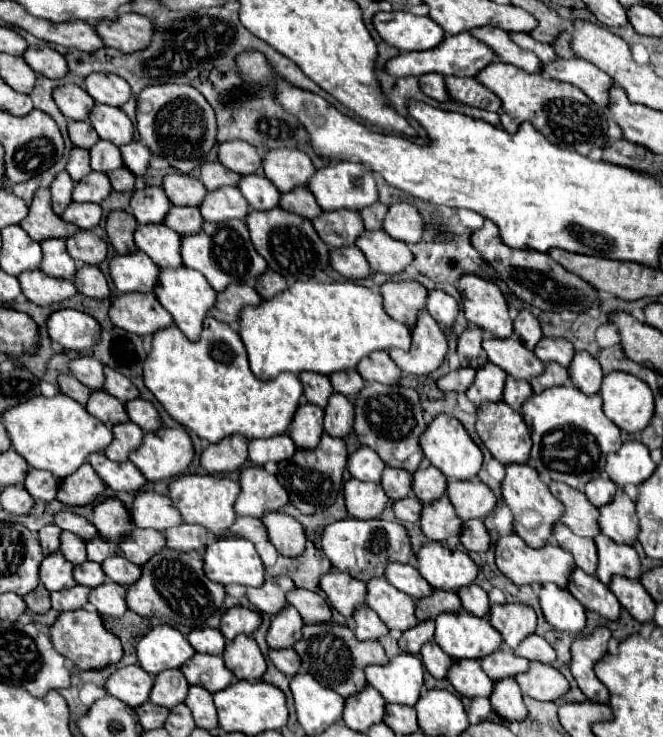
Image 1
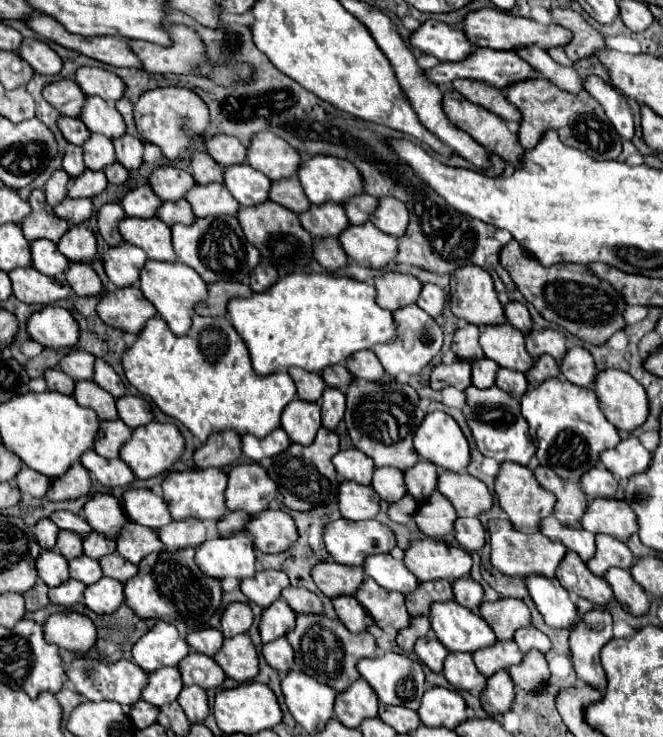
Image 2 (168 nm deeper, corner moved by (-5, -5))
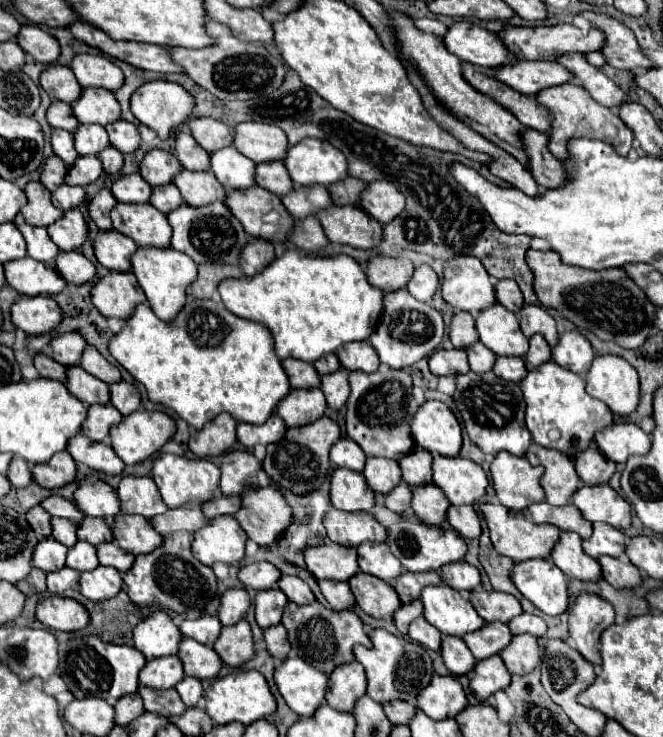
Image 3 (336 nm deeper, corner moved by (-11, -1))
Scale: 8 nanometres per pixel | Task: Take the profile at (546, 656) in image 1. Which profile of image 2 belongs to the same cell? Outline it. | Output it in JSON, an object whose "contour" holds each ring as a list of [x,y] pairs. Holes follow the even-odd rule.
{"contour":[[[535,626],[519,628],[519,630],[515,632],[513,640],[517,642],[517,646],[519,646],[519,650],[521,650],[521,652],[529,652],[531,648],[535,648],[535,650],[539,650],[539,652],[543,652],[543,654],[545,654],[545,652],[551,648],[549,638],[547,638],[541,630],[537,630]]]}

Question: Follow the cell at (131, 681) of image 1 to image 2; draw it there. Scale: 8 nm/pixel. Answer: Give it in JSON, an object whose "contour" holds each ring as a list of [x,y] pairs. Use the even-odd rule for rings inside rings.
{"contour":[[[77,654],[71,664],[65,664],[65,674],[67,682],[75,688],[75,692],[91,702],[101,702],[101,700],[113,700],[119,702],[121,706],[135,704],[141,698],[141,692],[147,682],[147,672],[137,668],[131,660],[117,660],[117,662],[101,662],[97,658],[91,658],[87,654]]]}

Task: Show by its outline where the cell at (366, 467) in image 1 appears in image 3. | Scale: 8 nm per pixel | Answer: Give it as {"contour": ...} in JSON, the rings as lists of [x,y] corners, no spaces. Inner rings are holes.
{"contour":[[[341,438],[333,448],[331,448],[331,462],[339,468],[351,468],[355,472],[363,472],[363,466],[367,462],[365,452],[359,448],[349,438]]]}

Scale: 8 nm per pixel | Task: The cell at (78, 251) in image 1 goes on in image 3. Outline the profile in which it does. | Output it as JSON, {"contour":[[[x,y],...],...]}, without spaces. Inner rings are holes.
{"contour":[[[77,208],[71,212],[65,212],[63,220],[57,220],[47,230],[51,240],[61,250],[81,250],[89,238],[89,226]]]}

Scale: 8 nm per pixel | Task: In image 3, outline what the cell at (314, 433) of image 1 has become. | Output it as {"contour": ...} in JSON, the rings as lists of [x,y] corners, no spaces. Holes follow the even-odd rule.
{"contour":[[[319,388],[293,390],[285,396],[283,404],[279,404],[277,414],[291,428],[291,426],[305,426],[319,420],[325,408],[327,408],[325,396]]]}

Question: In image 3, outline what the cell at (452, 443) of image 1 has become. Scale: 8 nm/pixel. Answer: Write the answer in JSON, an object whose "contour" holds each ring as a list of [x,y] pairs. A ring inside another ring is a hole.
{"contour":[[[431,400],[419,406],[411,422],[411,432],[415,444],[431,454],[455,458],[461,452],[461,424],[443,402]]]}

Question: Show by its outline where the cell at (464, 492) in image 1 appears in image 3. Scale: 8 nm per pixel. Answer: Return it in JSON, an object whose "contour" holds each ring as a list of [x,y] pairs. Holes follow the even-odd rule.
{"contour":[[[461,456],[433,460],[433,484],[437,484],[453,506],[473,506],[485,496],[489,486],[483,468]]]}

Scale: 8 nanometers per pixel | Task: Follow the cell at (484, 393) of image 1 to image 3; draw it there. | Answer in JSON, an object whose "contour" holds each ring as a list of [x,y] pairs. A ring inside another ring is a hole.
{"contour":[[[481,342],[467,348],[467,356],[469,356],[469,366],[475,374],[491,372],[495,366],[495,360],[497,360],[497,356],[489,348],[485,348]]]}

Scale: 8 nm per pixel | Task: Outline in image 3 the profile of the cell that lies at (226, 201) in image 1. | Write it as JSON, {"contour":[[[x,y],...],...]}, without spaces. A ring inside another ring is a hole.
{"contour":[[[183,170],[179,176],[175,176],[173,184],[181,190],[183,200],[193,208],[213,202],[225,202],[227,198],[225,186],[215,178],[213,172]]]}

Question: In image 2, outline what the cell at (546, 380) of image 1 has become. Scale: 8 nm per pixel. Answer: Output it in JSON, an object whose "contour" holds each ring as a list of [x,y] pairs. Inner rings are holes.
{"contour":[[[539,356],[533,364],[533,368],[525,374],[529,386],[539,386],[543,380],[559,376],[559,364],[551,356]]]}

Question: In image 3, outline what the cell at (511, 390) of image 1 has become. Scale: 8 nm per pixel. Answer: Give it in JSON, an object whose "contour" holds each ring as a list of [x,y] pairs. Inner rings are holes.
{"contour":[[[505,356],[497,358],[493,372],[509,382],[519,382],[527,376],[527,368],[521,358],[505,358]]]}

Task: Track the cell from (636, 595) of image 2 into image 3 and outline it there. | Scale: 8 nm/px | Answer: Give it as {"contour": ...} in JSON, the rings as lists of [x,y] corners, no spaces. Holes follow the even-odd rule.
{"contour":[[[601,556],[597,562],[601,564],[603,578],[617,590],[633,590],[643,582],[641,572],[633,564],[623,564],[621,560],[609,556]]]}

